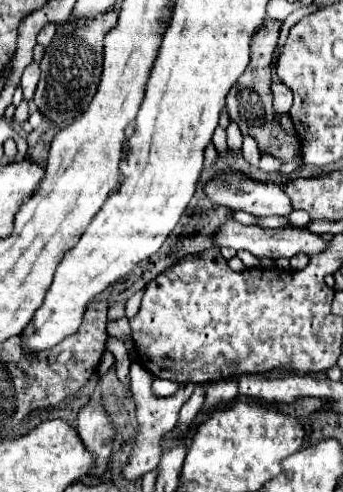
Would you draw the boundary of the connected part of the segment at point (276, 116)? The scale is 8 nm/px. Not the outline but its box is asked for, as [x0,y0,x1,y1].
[226,21,304,167]

